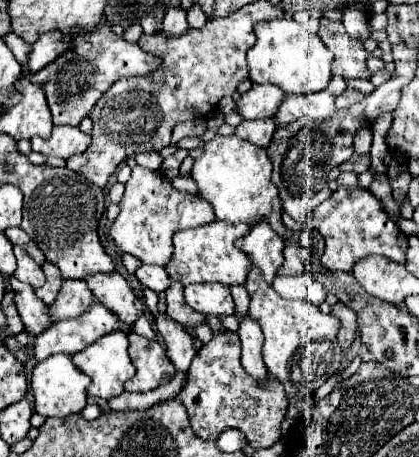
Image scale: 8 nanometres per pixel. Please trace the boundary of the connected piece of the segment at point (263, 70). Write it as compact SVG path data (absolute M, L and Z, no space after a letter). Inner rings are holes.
M271 20L255 26L257 42L247 52L249 80L255 84L275 84L285 94L315 94L331 82L333 54L325 48L317 34L309 34L297 20Z

